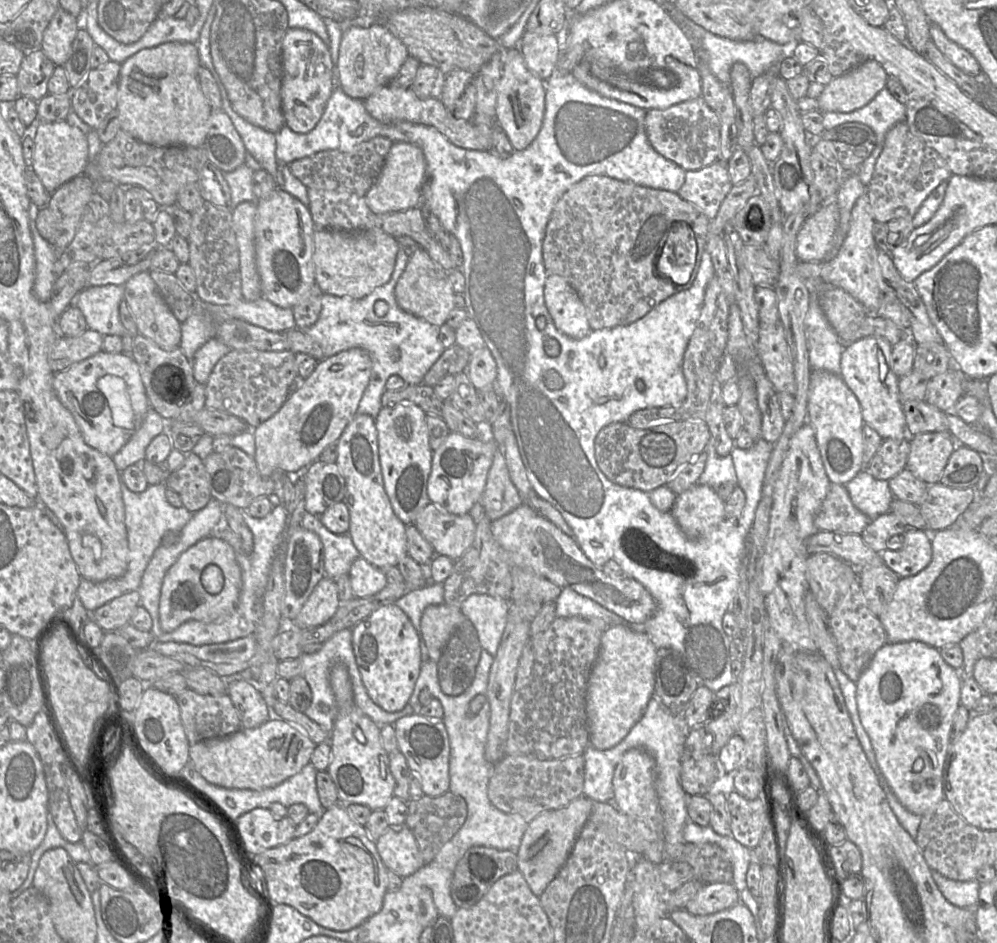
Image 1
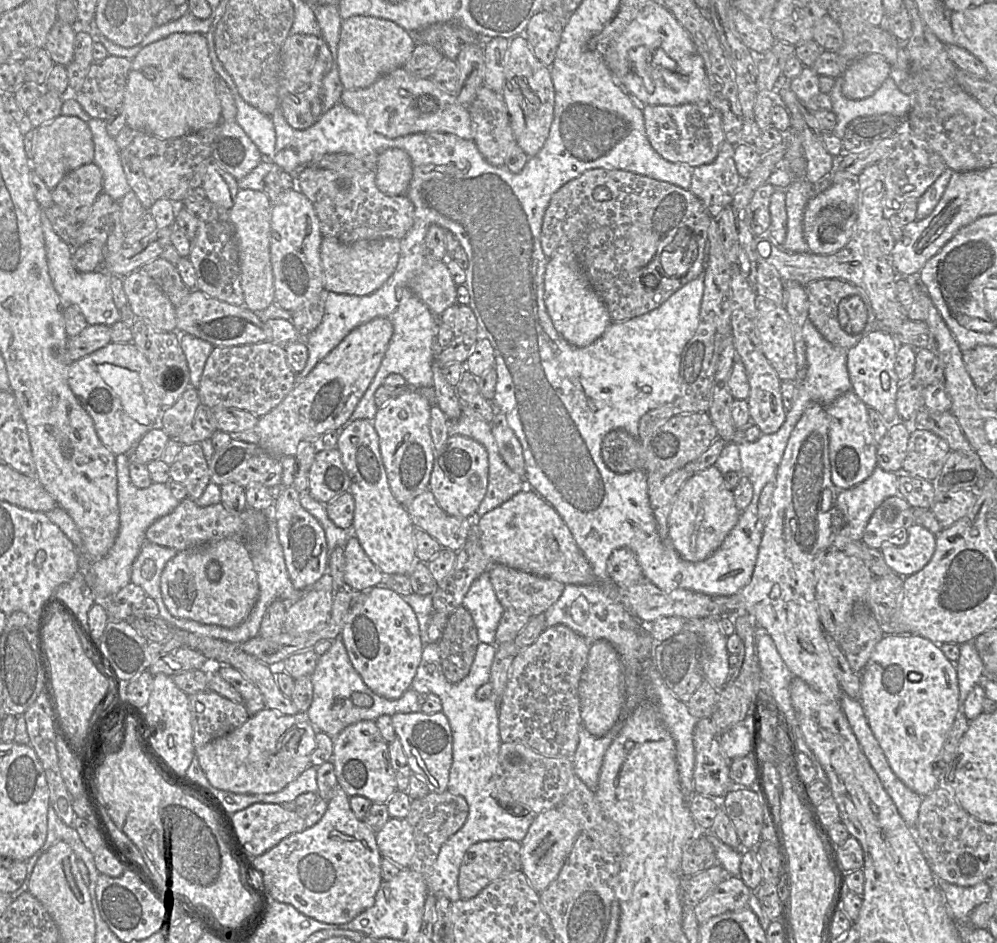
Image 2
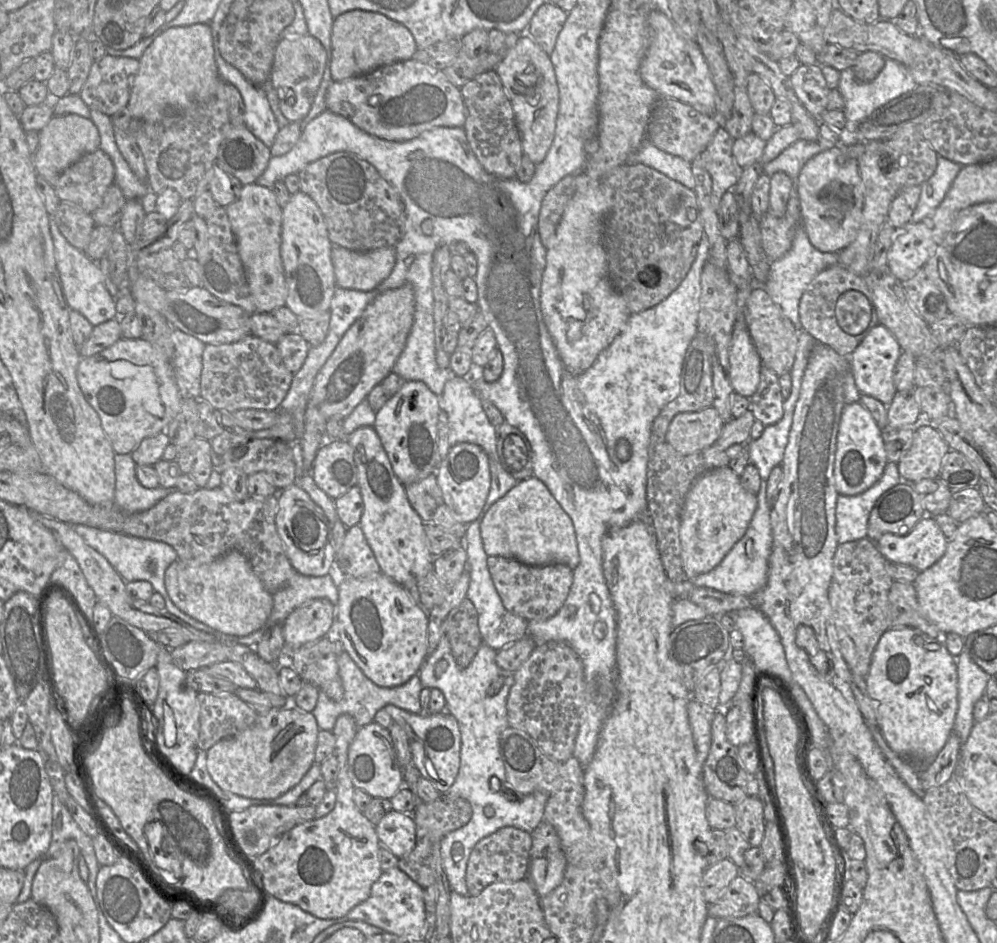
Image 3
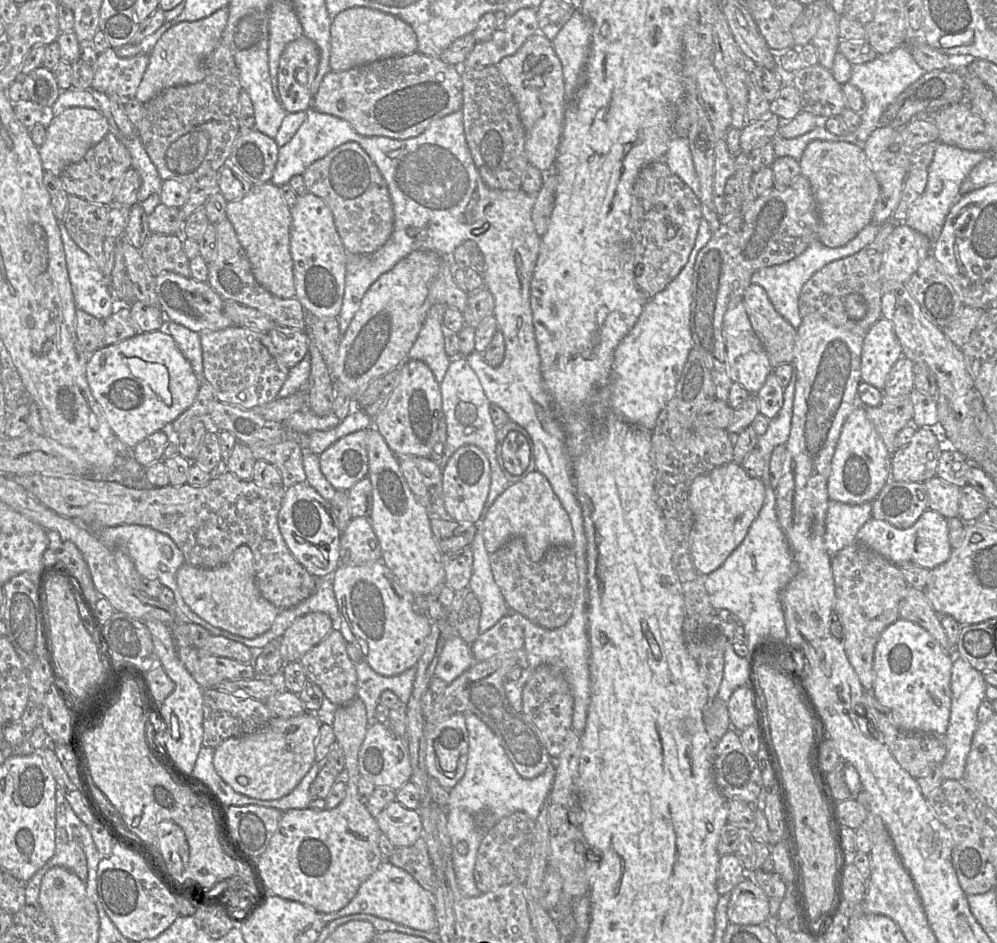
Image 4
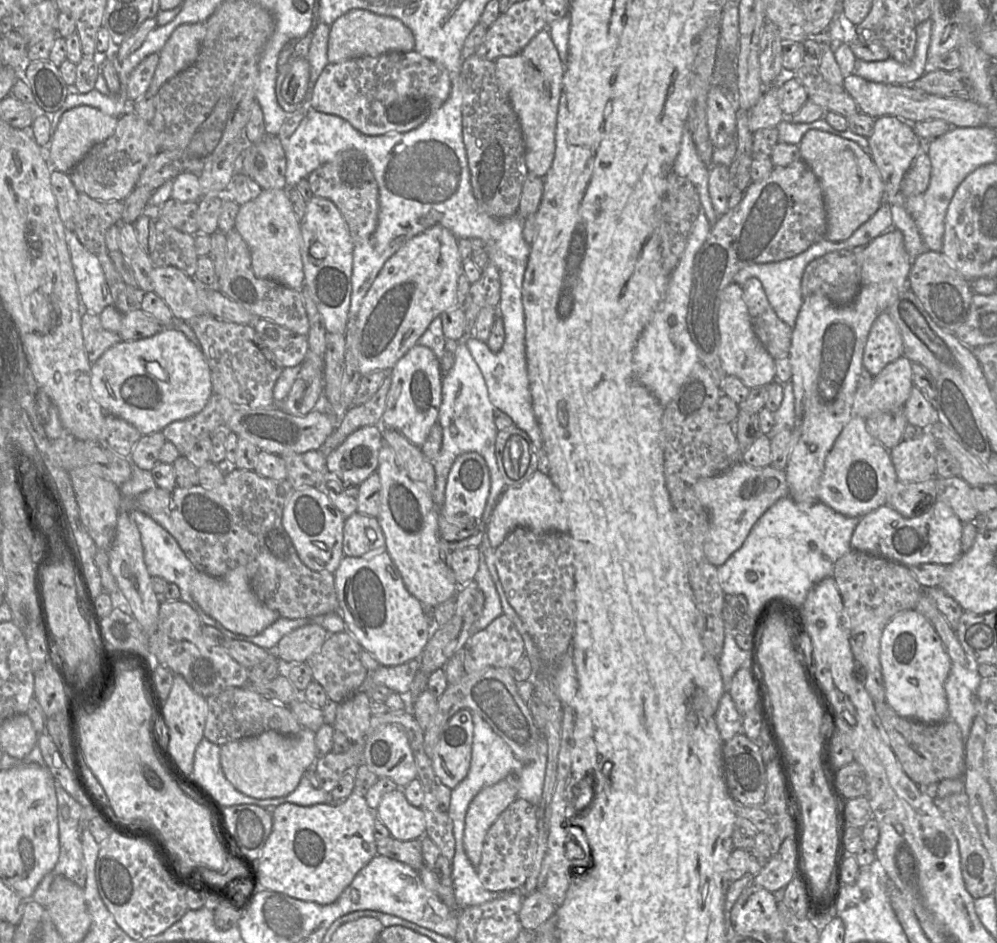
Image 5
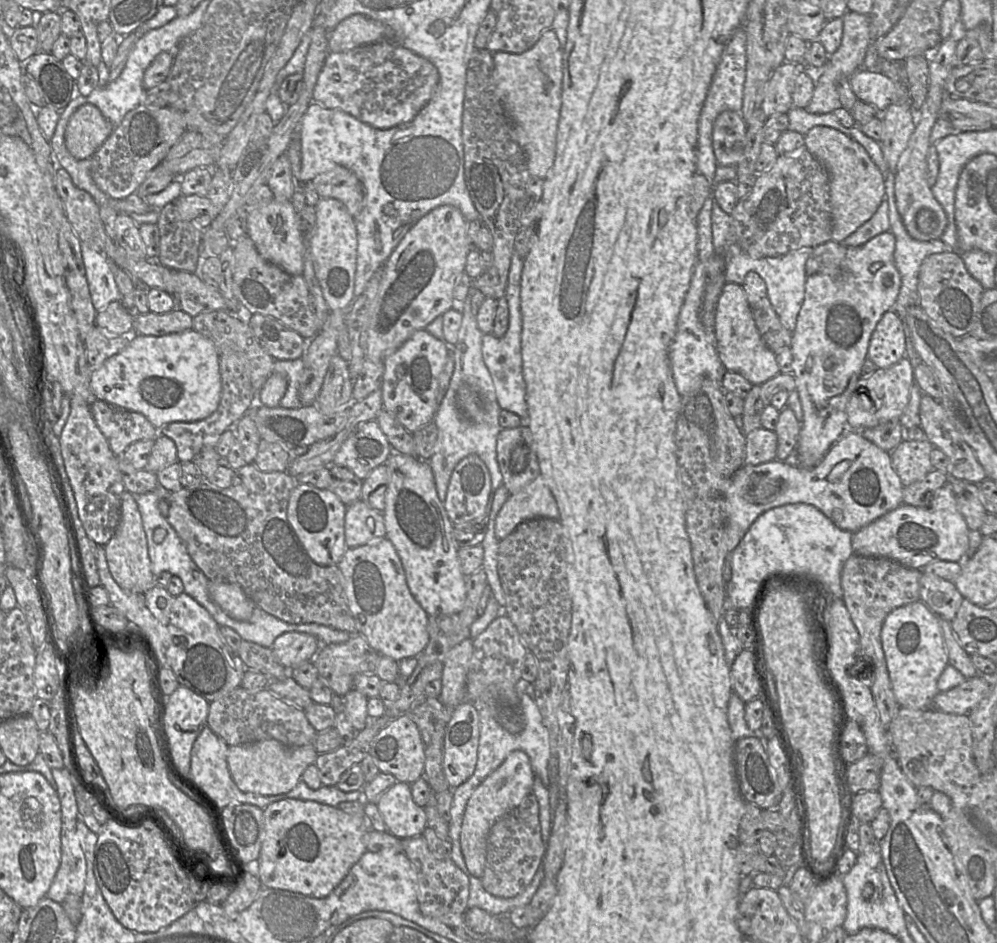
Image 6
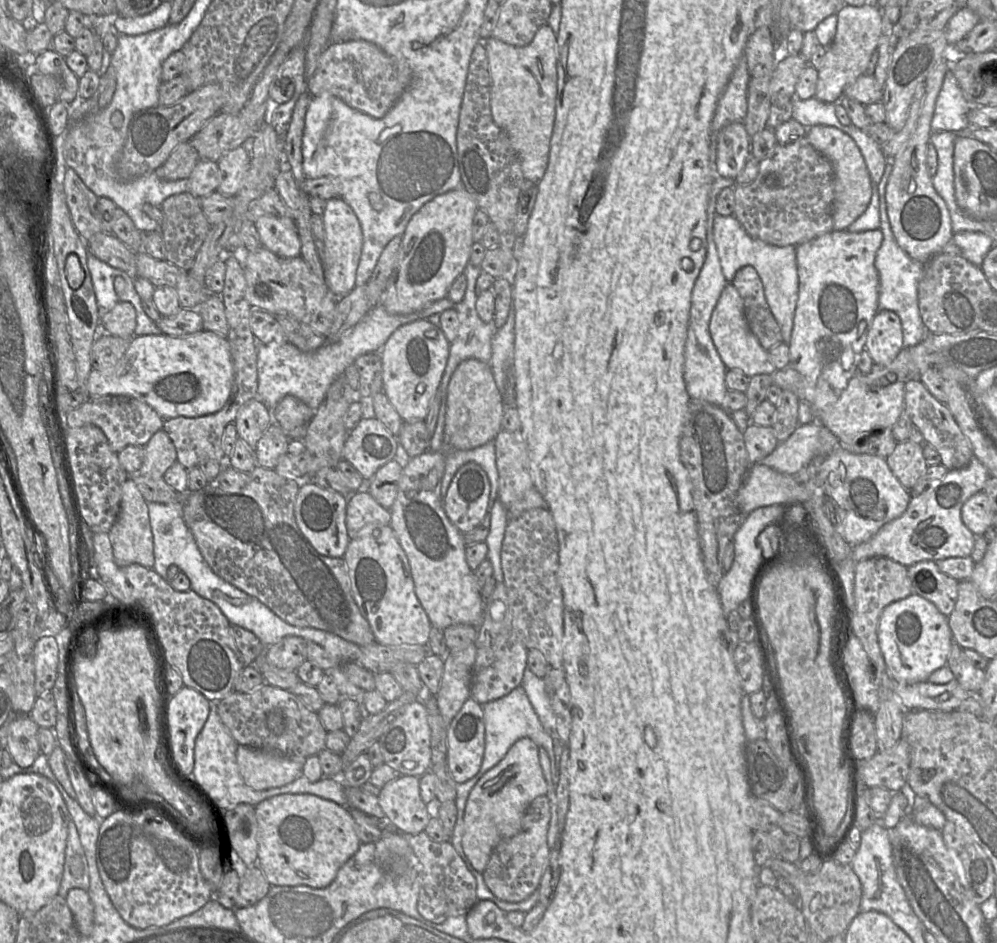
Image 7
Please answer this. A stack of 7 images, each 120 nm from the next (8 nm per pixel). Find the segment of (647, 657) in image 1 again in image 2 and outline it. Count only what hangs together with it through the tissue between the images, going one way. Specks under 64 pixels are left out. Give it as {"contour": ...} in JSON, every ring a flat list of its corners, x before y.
{"contour":[[607,640,591,643,586,666,579,683,582,725,596,737,602,737,617,722,625,701,625,675,618,652]]}

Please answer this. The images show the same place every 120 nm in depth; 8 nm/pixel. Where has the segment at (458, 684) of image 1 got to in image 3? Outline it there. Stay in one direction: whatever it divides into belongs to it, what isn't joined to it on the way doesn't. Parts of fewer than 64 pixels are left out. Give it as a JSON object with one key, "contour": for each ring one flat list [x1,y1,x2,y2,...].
{"contour":[[468,598,459,604,448,623,445,636,457,666,461,669,468,667,483,642,478,628,478,613]]}

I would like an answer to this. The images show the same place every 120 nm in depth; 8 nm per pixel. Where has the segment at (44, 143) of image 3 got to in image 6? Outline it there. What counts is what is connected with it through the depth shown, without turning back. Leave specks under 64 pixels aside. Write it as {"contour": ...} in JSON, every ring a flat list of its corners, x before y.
{"contour":[[92,104,80,106,65,130,65,145,76,159,90,158,112,134,112,123]]}

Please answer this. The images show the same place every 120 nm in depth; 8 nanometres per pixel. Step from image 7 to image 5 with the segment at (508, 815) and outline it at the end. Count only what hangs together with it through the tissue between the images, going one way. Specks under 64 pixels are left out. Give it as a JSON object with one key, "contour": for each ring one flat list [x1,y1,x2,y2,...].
{"contour":[[508,775,503,780,483,788,471,801,464,828,464,849,477,868,482,856,488,830,499,815,517,799,519,781,516,775]]}

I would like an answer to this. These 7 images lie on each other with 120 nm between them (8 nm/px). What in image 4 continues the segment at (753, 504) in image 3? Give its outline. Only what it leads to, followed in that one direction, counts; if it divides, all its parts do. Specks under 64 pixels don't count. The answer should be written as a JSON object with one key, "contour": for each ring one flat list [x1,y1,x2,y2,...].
{"contour":[[734,461,698,475,689,489,693,513,690,550,695,568,703,575,718,569,740,545,765,499,765,487,759,478,750,477,741,464]]}

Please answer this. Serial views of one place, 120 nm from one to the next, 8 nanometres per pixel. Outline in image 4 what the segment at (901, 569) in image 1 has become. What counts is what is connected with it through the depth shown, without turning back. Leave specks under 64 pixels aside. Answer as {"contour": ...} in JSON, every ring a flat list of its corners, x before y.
{"contour":[[927,509,914,525,899,529,887,521,870,518,858,531,857,541,880,554,895,565,917,564,934,569,945,563,951,556,947,519,940,513]]}

